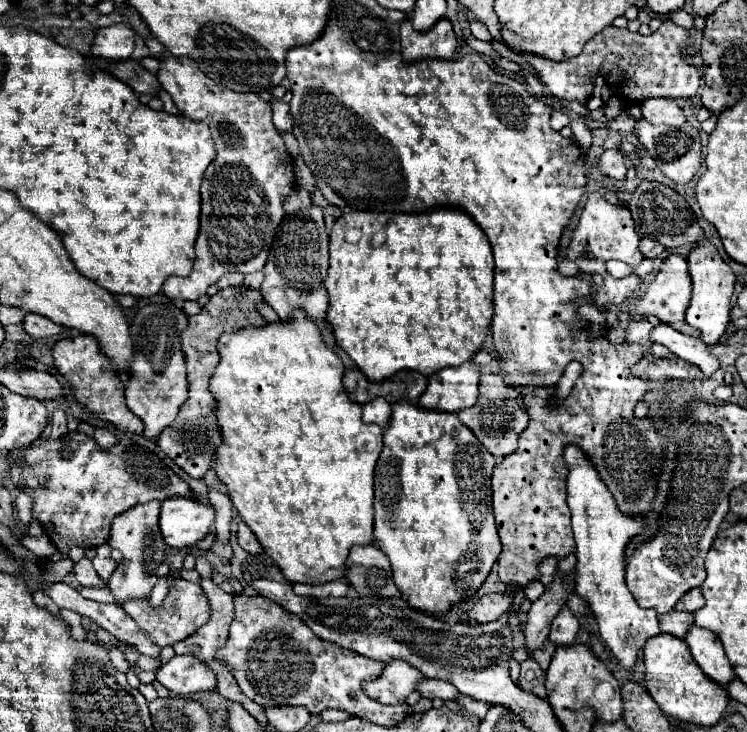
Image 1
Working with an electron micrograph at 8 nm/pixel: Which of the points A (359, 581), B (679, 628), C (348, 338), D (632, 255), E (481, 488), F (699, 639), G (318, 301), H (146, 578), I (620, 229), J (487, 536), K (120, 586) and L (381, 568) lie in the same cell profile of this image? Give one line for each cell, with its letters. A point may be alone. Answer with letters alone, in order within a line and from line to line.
A L
B
C
D I
E J
F
G
H K

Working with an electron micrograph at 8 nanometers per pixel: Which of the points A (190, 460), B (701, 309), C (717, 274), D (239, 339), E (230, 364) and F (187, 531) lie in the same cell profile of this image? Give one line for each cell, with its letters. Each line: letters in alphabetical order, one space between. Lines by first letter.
A
B C
D E
F

